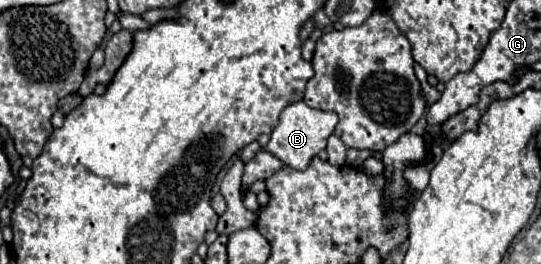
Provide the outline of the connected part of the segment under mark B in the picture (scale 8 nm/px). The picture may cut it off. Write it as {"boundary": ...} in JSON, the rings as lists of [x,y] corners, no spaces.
{"boundary":[[[303,101],[289,105],[279,119],[279,125],[275,127],[275,131],[271,133],[271,139],[265,147],[265,151],[269,151],[271,155],[275,155],[277,159],[281,159],[285,165],[293,167],[293,169],[305,169],[311,159],[325,149],[329,135],[333,133],[337,125],[337,115],[331,111],[321,111],[321,109],[313,109],[309,105],[305,105]]]}

